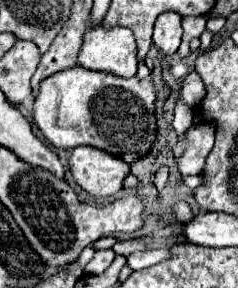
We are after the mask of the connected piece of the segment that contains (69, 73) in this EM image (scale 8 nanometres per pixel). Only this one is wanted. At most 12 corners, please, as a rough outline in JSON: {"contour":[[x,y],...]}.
{"contour":[[74,66],[32,118],[56,148],[132,164],[154,144],[152,78]]}

